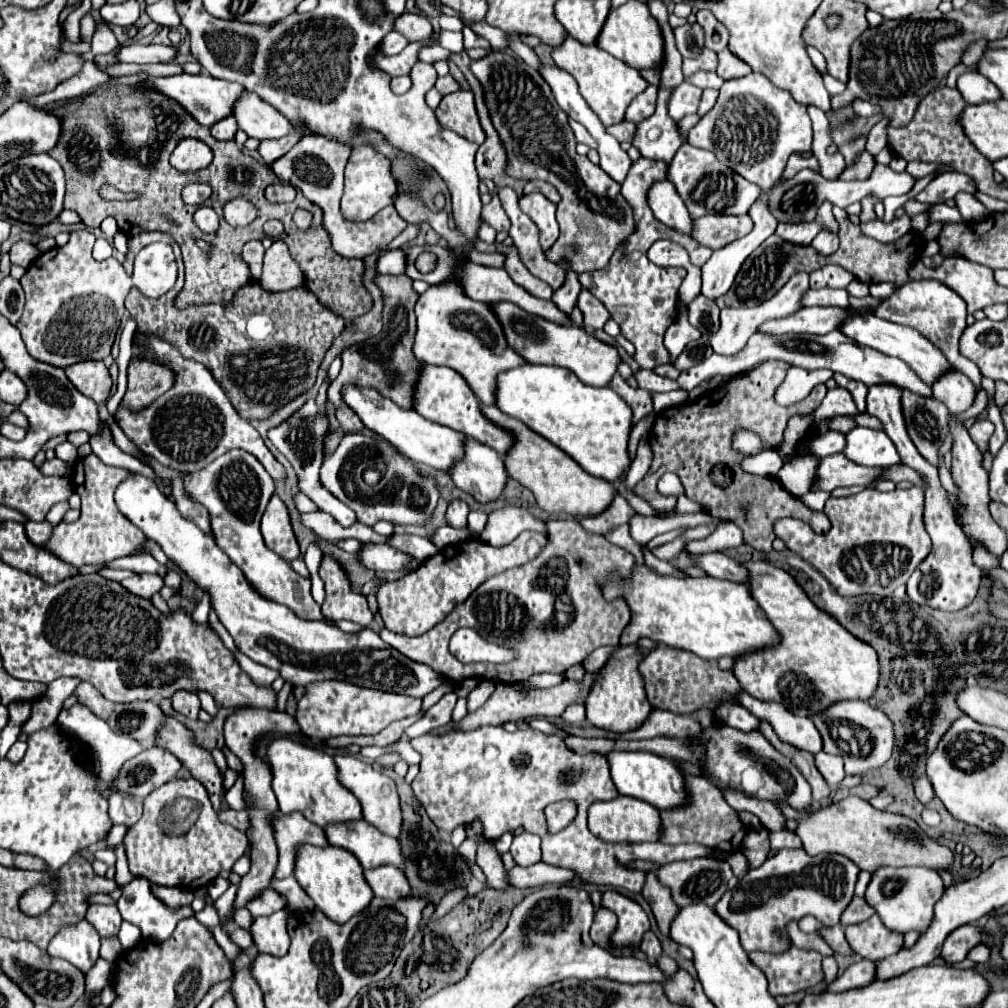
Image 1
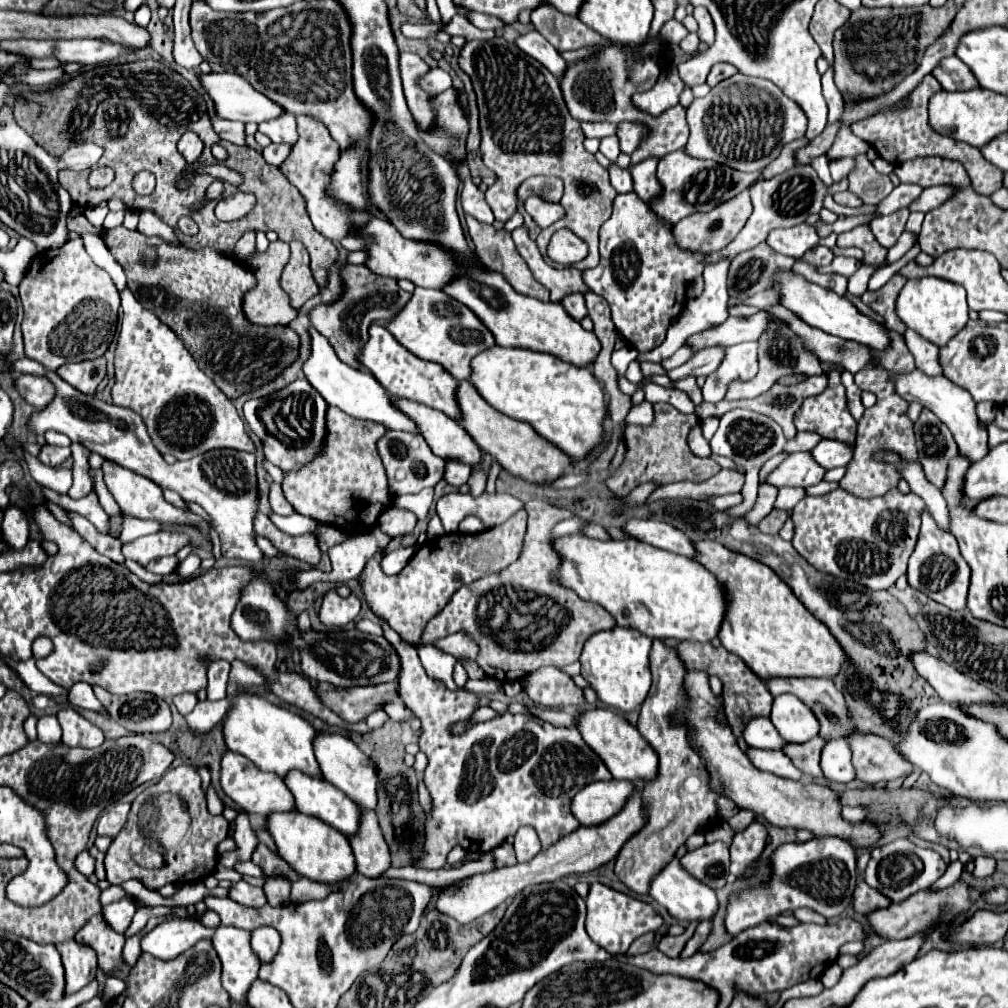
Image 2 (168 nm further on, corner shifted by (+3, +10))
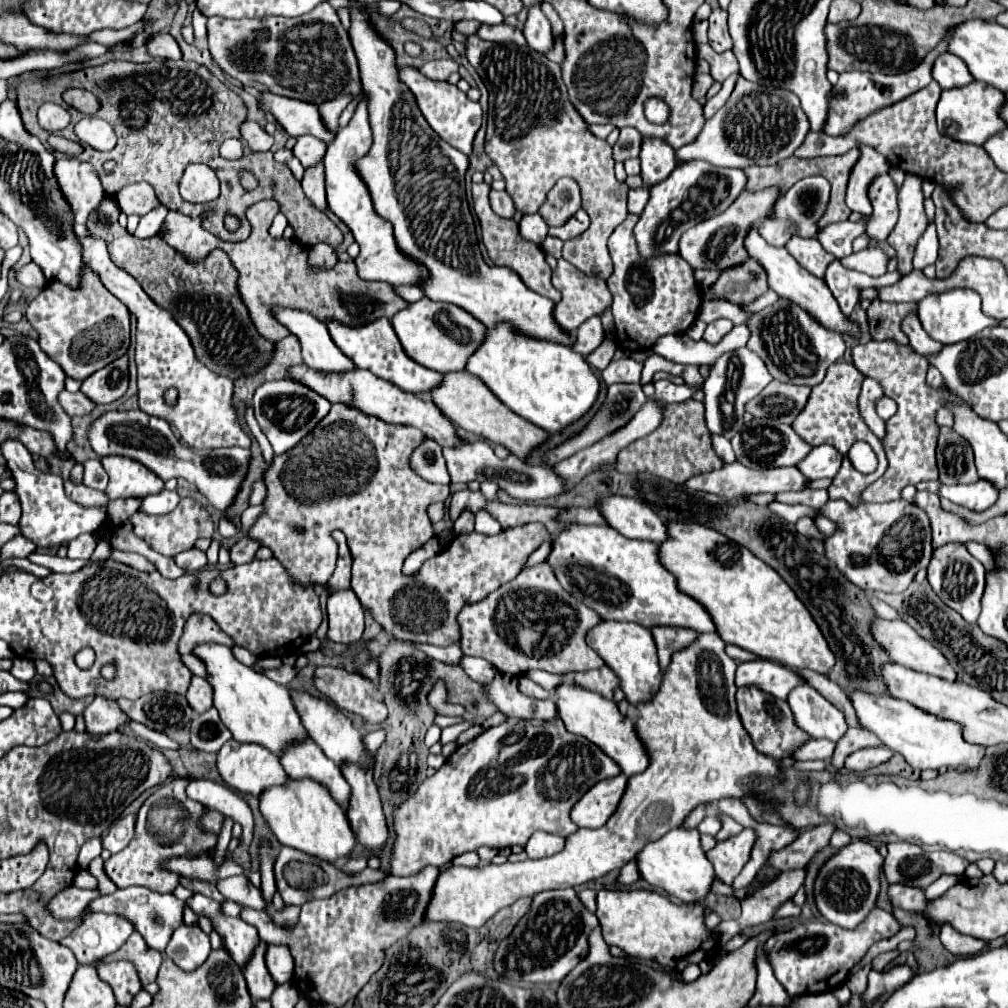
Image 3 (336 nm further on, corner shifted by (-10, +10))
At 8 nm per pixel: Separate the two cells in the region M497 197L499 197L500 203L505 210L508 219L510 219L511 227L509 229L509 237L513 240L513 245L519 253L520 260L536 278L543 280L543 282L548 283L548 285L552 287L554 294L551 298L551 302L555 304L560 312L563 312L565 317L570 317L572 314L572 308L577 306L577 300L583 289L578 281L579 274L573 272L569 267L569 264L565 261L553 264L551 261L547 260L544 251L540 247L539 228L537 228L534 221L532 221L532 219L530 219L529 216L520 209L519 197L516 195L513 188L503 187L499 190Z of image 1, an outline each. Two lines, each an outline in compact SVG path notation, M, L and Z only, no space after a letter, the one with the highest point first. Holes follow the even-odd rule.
M503 187L499 190L497 197L510 219L509 237L513 240L520 260L536 278L548 283L552 290L559 291L567 280L567 271L547 260L540 247L539 228L520 209L516 192L511 187Z
M562 261L557 265L567 271L567 280L564 281L563 287L560 287L559 291L553 292L551 302L555 304L560 312L563 312L565 317L570 317L572 308L577 306L577 300L583 288L578 281L579 274L573 272L567 262Z

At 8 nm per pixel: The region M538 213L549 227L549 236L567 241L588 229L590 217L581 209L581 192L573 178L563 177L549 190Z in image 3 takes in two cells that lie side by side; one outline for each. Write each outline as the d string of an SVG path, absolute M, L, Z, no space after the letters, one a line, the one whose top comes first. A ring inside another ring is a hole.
M563 177L549 190L538 213L548 227L562 226L581 210L581 192L573 178Z
M581 209L575 212L574 217L568 219L568 222L562 226L549 227L549 236L554 236L565 242L582 235L588 229L590 223L590 217L588 217L587 212Z

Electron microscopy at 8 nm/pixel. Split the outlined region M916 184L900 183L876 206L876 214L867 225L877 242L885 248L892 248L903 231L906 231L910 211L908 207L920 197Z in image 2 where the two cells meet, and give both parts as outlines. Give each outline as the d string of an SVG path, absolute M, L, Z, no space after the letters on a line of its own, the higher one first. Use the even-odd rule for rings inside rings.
M900 183L882 202L879 202L879 205L876 206L876 214L889 215L902 208L908 208L916 198L920 197L920 193L918 185Z
M902 208L893 214L877 215L871 219L867 225L881 246L892 248L893 245L898 242L903 231L906 231L909 216L909 209Z

